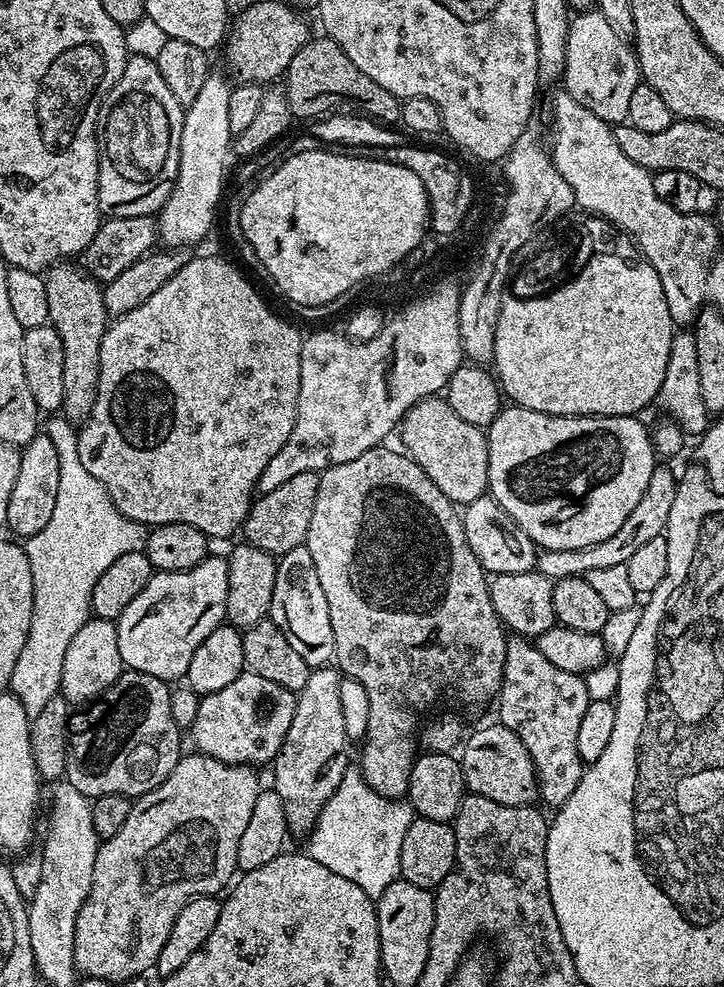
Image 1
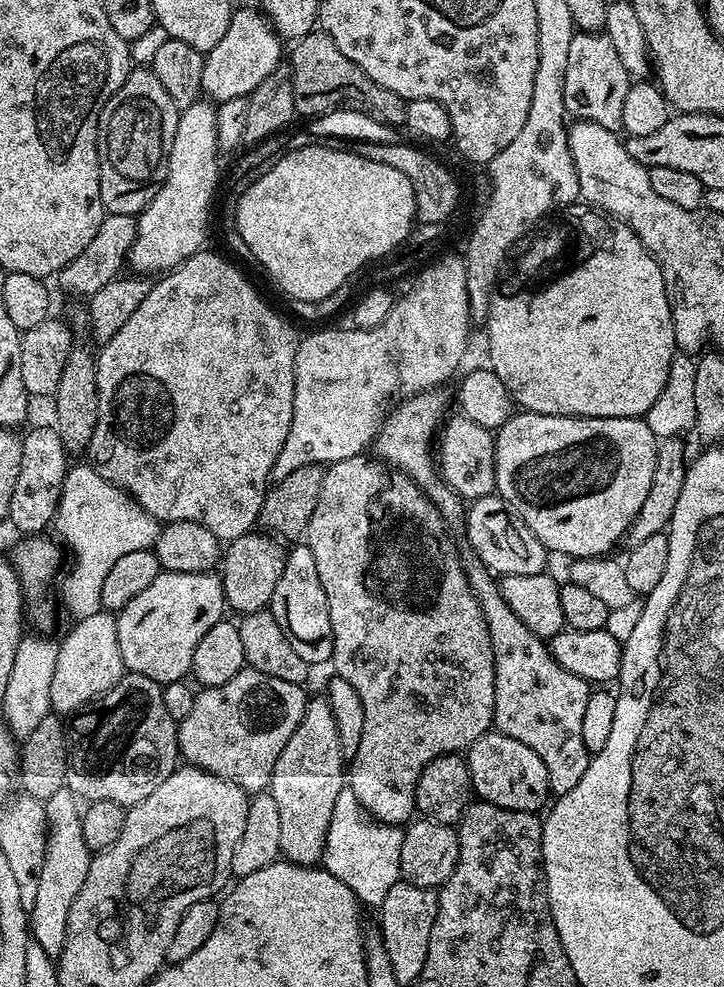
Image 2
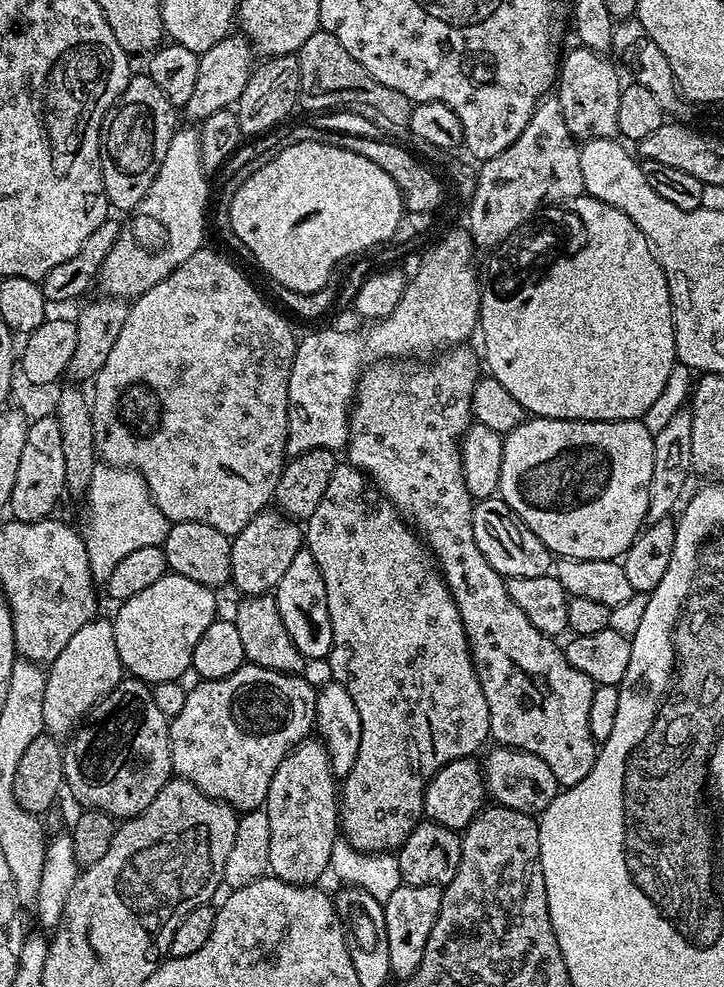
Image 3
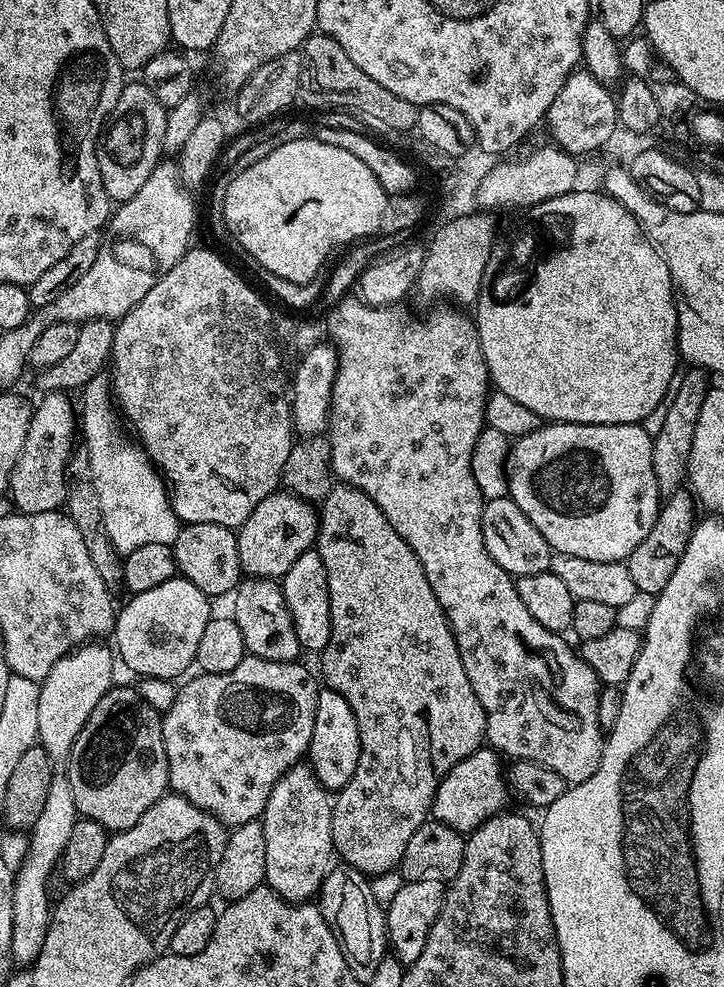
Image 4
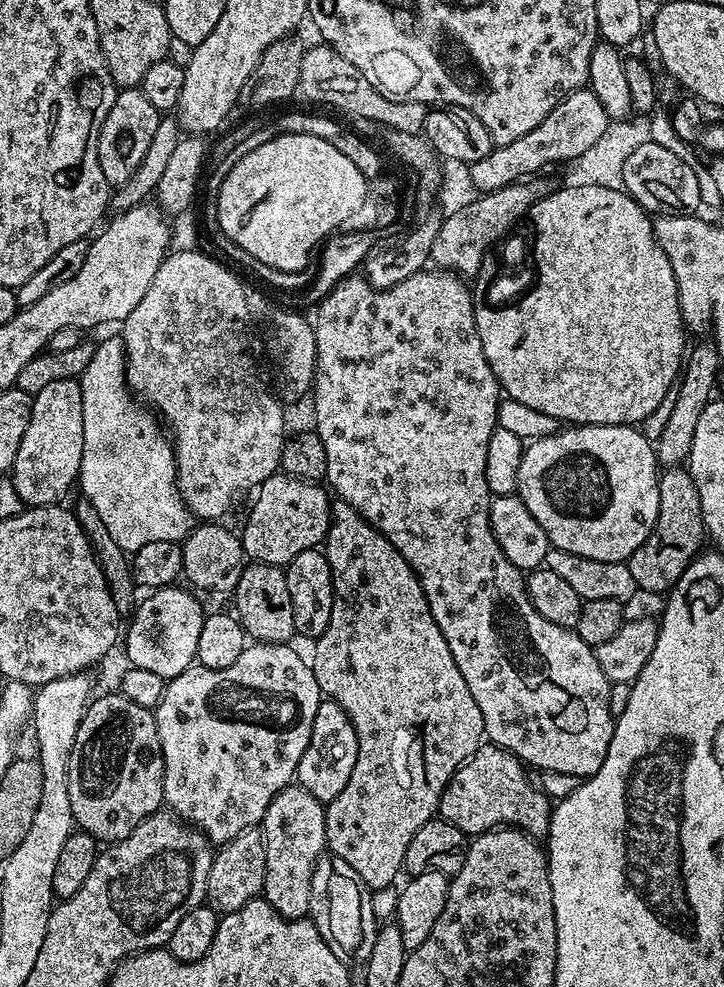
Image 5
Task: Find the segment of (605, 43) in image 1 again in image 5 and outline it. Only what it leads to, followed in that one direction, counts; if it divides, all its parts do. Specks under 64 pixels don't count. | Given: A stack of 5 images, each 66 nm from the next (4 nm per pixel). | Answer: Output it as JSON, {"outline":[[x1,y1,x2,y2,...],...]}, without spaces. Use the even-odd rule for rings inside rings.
{"outline":[[587,86,579,88,558,102,558,106,554,106,554,110,550,110,550,114,546,114,530,134,522,134,522,138,514,138,514,142,493,147,489,156,474,162,469,170,473,189,480,194,493,192,502,186,535,177,551,164,560,164,563,160,573,162,598,141,608,124,606,110,602,110,602,102,598,102,592,89]]}

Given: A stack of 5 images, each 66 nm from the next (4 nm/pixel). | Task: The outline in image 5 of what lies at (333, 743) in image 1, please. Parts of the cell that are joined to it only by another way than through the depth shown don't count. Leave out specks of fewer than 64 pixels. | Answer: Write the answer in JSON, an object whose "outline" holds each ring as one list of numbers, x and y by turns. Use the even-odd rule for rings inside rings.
{"outline":[[289,786,270,802,262,831,266,846,266,874,262,899,282,918,302,920,309,915,312,879,317,860,326,852,325,805,314,794,299,786]]}

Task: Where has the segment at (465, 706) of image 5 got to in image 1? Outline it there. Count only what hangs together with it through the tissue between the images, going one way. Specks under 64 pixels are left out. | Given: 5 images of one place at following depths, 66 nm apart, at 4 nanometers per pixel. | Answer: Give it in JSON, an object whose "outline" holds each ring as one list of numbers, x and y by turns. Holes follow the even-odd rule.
{"outline":[[381,446,366,450,366,454,358,454,358,458,350,458,350,462,332,464,320,473,318,482,318,498,314,498,314,514,310,517,310,530,306,546,310,550,310,558,314,558,314,570,318,570,318,582,322,582,322,590,326,594,326,606,330,606,330,626,334,626,334,646,336,647,335,663,344,676,362,682,370,701,370,723,366,726,366,734,362,741,364,749,360,752,358,770,364,775,366,783,378,794,390,800,398,800,408,795,410,770,418,755,418,740,412,737,412,731,421,727,420,719,443,698,444,692,452,688,452,696,464,704,484,704,495,697,504,680,504,663,509,637,500,623,498,614,490,602,488,593,489,577,484,567,474,558,474,550,470,550,470,542,466,542,464,522,457,505,430,482,426,470,412,461,412,457,403,451]]}

